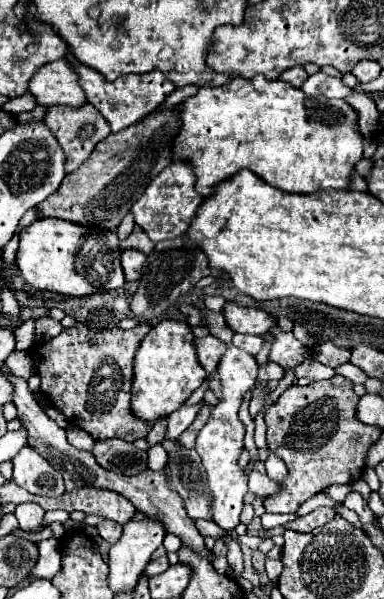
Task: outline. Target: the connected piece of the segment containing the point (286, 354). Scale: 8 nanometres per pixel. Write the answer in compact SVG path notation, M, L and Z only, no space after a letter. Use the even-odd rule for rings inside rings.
M276 326L270 334L276 338L276 342L272 344L270 360L280 364L284 370L302 364L310 356L310 350L300 340L296 340L292 332L284 332L280 330L280 326Z

